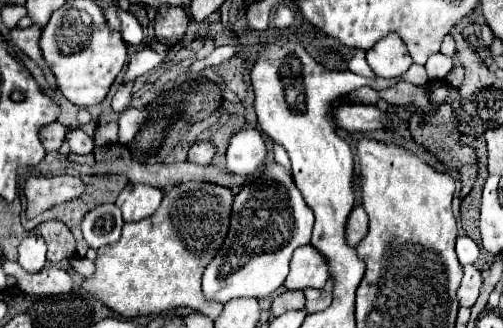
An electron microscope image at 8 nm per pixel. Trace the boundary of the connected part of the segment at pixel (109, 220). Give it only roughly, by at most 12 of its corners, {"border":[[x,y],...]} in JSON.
{"border":[[115,203],[85,213],[81,229],[89,247],[119,241],[123,223]]}

